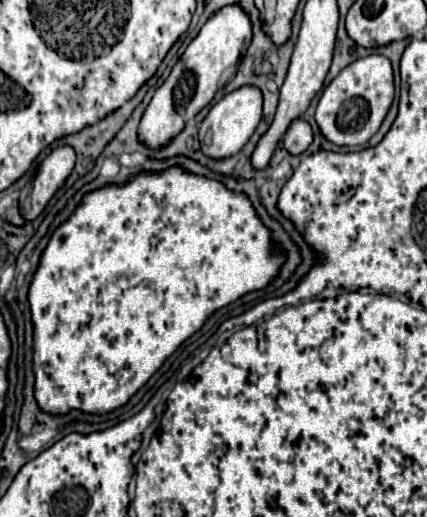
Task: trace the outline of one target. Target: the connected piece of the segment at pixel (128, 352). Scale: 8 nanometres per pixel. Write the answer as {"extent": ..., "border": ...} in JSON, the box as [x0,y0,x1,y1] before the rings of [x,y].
{"extent":[27,164,287,416],"border":[[[179,164],[169,166],[161,172],[141,170],[133,180],[127,180],[123,184],[105,184],[97,190],[87,192],[77,204],[75,212],[53,232],[47,248],[43,250],[39,258],[39,266],[33,274],[29,294],[27,294],[31,320],[33,320],[33,374],[35,374],[33,392],[35,392],[35,402],[39,410],[45,414],[55,414],[55,416],[71,412],[71,410],[81,410],[87,414],[101,416],[101,414],[107,414],[125,406],[131,400],[131,396],[163,366],[163,362],[189,336],[193,336],[193,332],[197,332],[207,322],[207,318],[215,310],[239,300],[243,294],[269,286],[269,282],[277,278],[285,260],[287,260],[287,252],[279,246],[279,242],[271,238],[271,230],[261,222],[251,200],[243,192],[229,190],[219,180],[187,172]]]}

